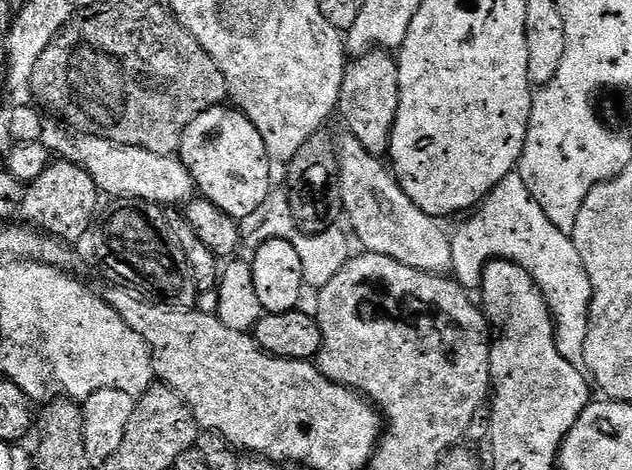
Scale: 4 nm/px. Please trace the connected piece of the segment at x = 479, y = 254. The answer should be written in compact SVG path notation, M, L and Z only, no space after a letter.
M518 171L509 173L470 216L458 230L453 230L450 238L453 280L470 291L473 285L474 288L481 286L482 272L491 261L501 259L519 265L546 300L550 316L554 318L554 336L560 355L565 361L581 362L592 287L573 240L547 219Z

